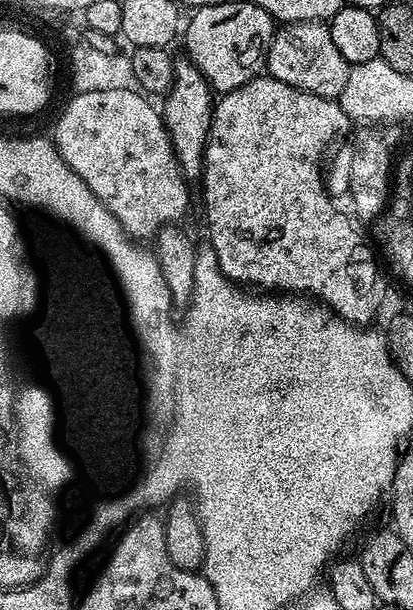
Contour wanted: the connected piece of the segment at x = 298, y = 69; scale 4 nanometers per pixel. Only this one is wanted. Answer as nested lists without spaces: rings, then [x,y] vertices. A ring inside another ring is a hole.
[[[286,22],[278,25],[265,51],[263,66],[270,78],[307,94],[334,100],[340,99],[350,68],[331,44],[328,25],[319,22]]]

